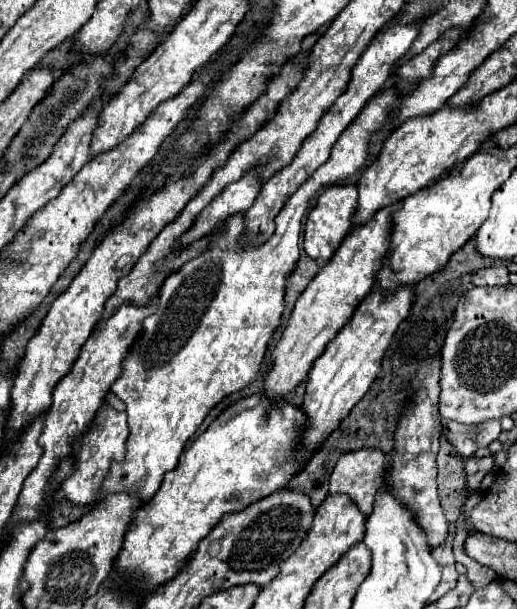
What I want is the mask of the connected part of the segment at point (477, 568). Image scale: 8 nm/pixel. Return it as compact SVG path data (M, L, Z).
M460 515L460 519L456 521L456 539L453 540L453 553L457 563L461 563L466 567L466 575L475 589L479 589L488 585L496 579L497 575L492 569L480 565L464 553L464 541L466 541L468 533L464 527L464 515Z

